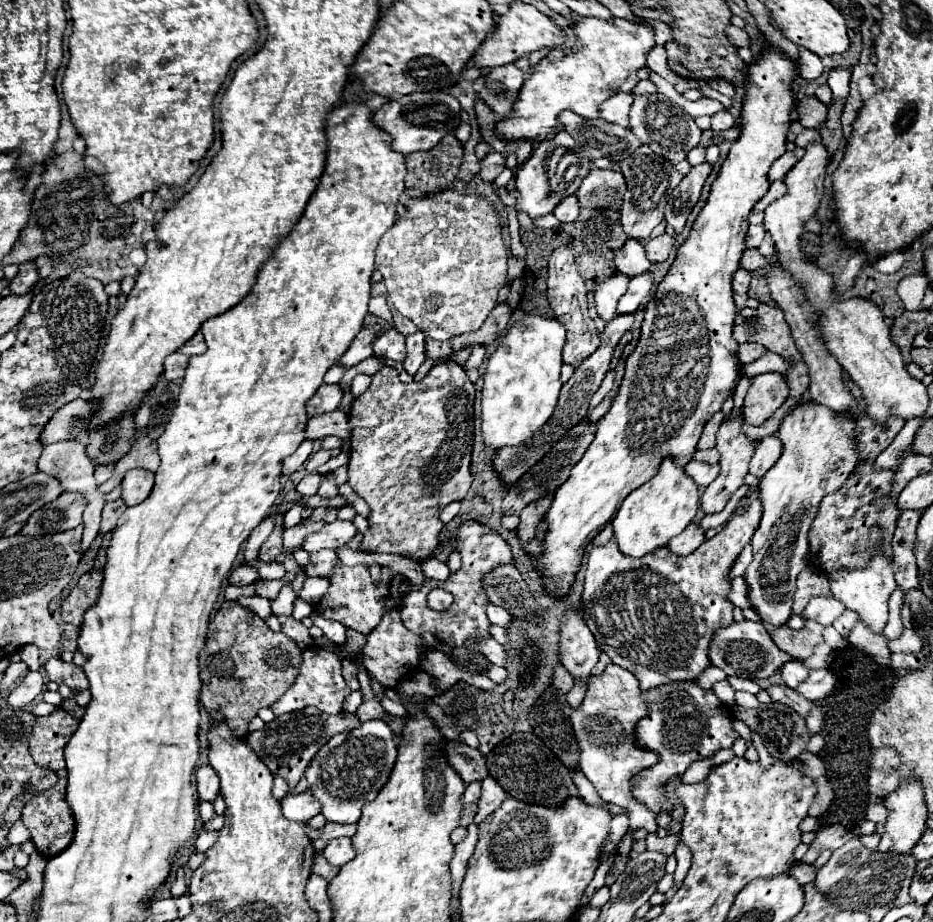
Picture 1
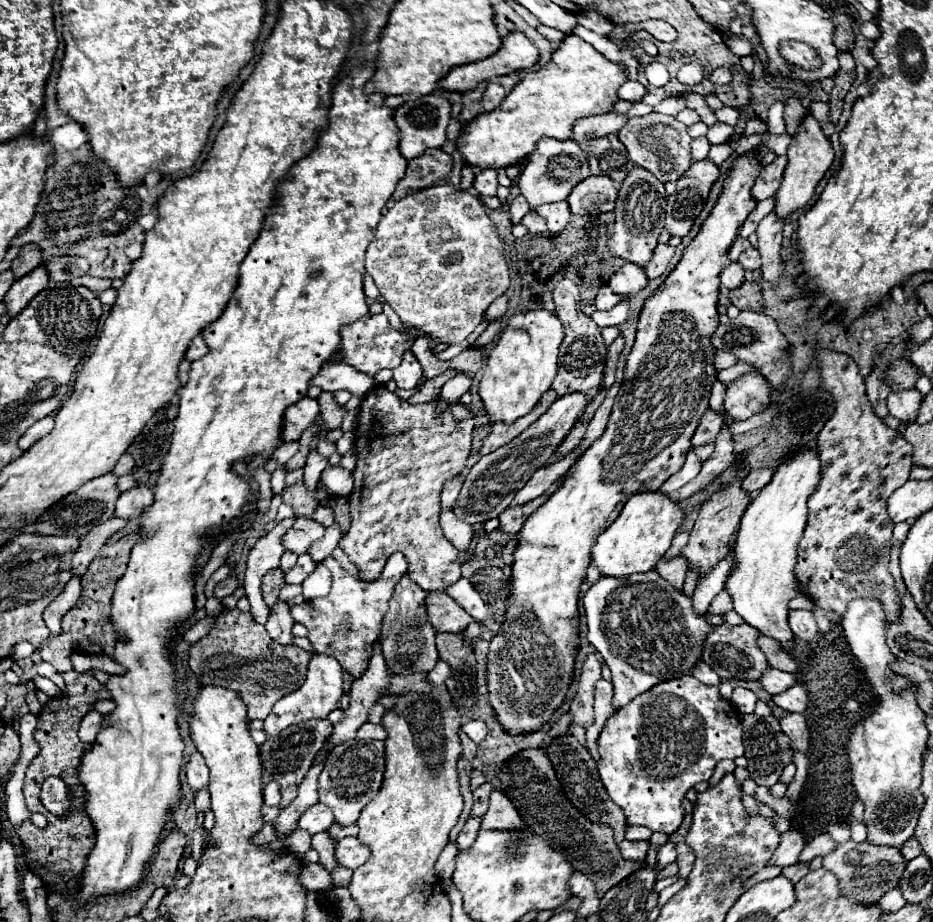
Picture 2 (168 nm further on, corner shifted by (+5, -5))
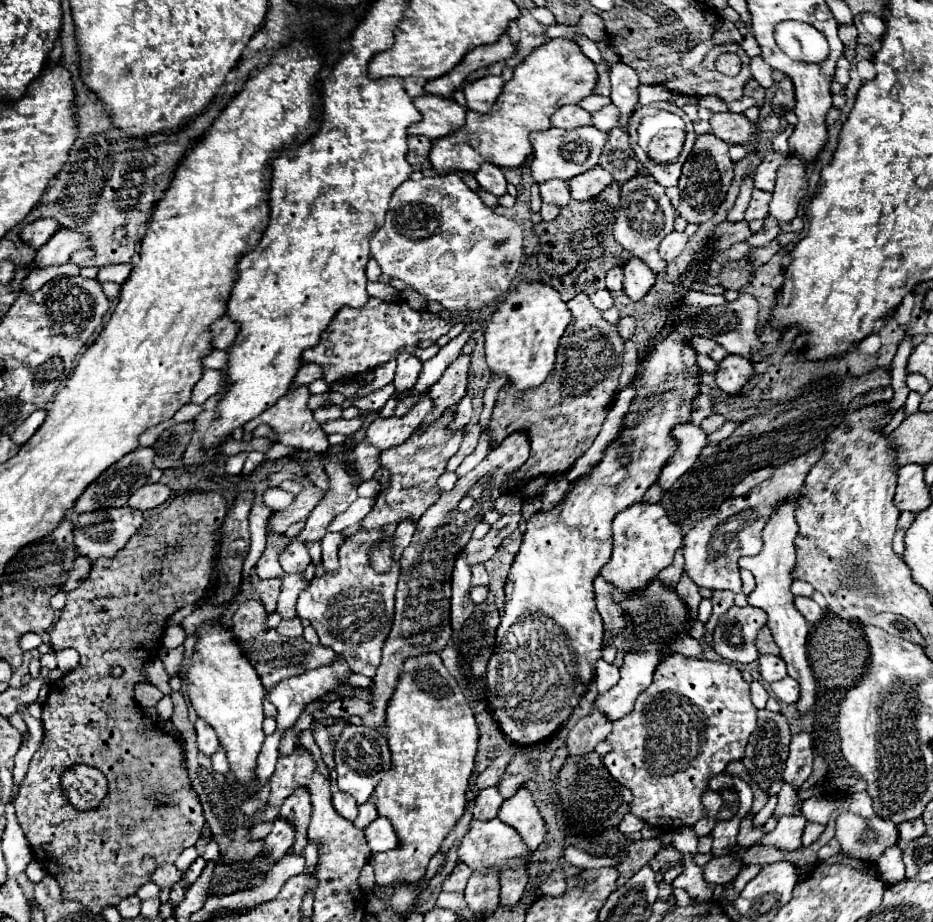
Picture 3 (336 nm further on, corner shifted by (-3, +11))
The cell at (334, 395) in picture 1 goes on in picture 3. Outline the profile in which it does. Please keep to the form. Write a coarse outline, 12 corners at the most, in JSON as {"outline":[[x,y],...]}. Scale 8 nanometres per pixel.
{"outline":[[308,386],[244,424],[266,424],[282,444],[324,454],[328,438],[308,408]]}

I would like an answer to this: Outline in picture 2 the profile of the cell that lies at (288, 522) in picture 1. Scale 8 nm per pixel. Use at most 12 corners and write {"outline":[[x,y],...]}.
{"outline":[[302,518],[284,536],[286,550],[306,554],[324,526]]}

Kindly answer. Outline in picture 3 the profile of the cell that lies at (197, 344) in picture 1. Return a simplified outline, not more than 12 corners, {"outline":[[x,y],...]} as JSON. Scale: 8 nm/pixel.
{"outline":[[230,316],[210,326],[214,348],[228,350],[240,326]]}

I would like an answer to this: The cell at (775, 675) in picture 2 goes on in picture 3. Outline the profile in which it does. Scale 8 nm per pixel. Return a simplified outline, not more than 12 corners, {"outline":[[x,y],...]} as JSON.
{"outline":[[760,656],[760,676],[772,684],[786,678],[780,656]]}

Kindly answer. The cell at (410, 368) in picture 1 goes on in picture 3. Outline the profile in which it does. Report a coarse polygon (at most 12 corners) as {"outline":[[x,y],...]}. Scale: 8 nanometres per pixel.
{"outline":[[406,352],[396,362],[394,394],[416,384],[422,362]]}

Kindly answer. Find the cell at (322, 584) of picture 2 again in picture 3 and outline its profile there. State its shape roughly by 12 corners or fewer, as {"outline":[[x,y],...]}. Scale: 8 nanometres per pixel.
{"outline":[[344,536],[322,538],[322,566],[326,572],[338,570],[338,548]]}

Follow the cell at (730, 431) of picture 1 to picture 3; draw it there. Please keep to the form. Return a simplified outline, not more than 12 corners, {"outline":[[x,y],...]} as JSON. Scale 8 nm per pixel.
{"outline":[[828,440],[756,494],[726,500],[684,536],[700,588],[742,590],[772,512],[796,498]]}

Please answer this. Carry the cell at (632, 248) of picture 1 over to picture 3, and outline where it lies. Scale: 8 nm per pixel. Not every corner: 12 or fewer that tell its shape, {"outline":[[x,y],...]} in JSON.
{"outline":[[640,260],[624,264],[624,294],[642,300],[656,274]]}

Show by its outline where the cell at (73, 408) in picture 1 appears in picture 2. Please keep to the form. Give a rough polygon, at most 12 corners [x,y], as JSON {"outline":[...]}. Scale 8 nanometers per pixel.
{"outline":[[54,416],[38,420],[18,440],[22,450],[30,450],[54,428]]}

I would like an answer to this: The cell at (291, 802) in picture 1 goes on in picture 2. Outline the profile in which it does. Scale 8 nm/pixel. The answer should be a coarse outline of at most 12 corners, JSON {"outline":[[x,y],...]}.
{"outline":[[324,804],[310,806],[298,828],[316,834],[334,824],[332,810]]}

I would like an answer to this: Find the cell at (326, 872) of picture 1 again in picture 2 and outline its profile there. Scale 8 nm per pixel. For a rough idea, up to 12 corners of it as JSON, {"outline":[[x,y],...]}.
{"outline":[[332,856],[329,873],[333,884],[348,887],[353,871],[338,865]]}

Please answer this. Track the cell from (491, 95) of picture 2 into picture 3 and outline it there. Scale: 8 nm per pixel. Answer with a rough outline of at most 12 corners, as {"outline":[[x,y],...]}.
{"outline":[[502,76],[464,84],[466,106],[488,112],[504,86]]}

